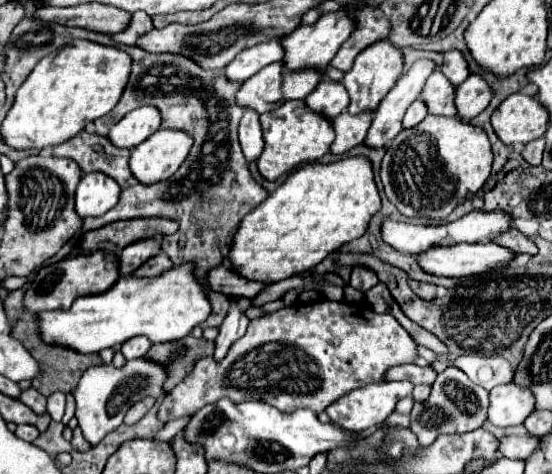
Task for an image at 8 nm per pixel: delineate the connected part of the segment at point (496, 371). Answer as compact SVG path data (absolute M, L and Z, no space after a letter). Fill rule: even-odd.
M452 357L448 361L434 361L432 369L442 373L446 367L458 367L464 371L476 385L484 389L494 389L496 385L508 383L514 379L514 367L502 357Z

